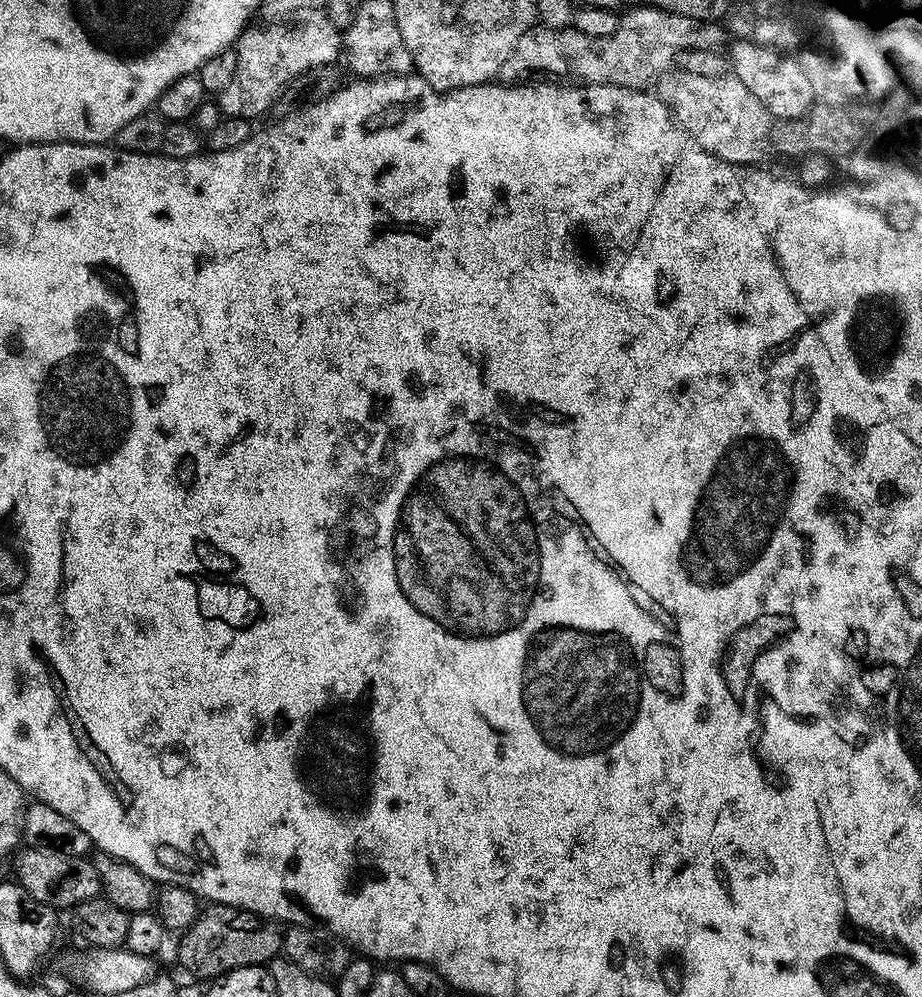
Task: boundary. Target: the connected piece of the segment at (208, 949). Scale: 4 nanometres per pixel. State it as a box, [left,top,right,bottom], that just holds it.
[176,903,284,978]

